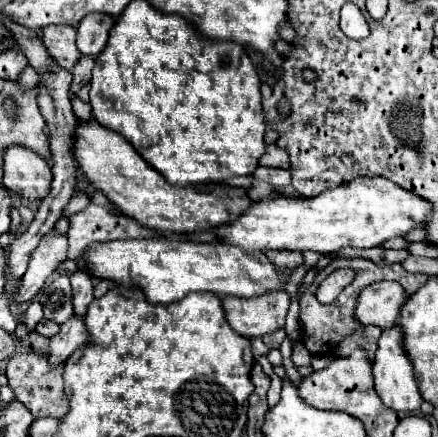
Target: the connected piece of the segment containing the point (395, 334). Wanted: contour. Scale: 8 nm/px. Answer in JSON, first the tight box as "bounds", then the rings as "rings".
{"bounds":[372,326,422,412],"rings":[[[398,326],[384,330],[378,342],[378,350],[376,350],[376,360],[372,364],[372,376],[374,376],[374,390],[378,392],[382,404],[390,410],[396,412],[416,412],[420,410],[422,398],[418,392],[418,384],[412,372],[412,364],[406,356],[406,350],[402,346],[402,332]]]}

